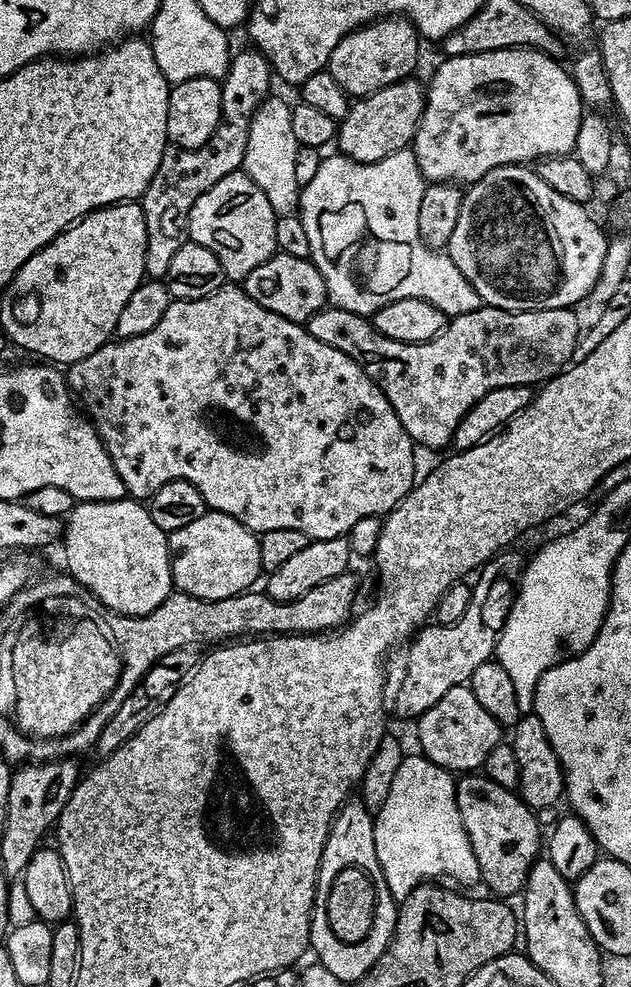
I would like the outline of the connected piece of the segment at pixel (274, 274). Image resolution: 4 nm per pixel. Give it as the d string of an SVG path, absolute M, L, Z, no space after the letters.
M281 251L262 262L262 266L250 270L242 281L242 287L246 295L258 302L258 306L266 306L266 310L296 324L307 325L309 318L329 303L324 276L311 259L294 258Z

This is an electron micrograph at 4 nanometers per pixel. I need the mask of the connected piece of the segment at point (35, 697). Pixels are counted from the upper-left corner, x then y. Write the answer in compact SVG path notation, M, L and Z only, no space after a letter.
M84 620L53 644L40 636L20 640L13 652L10 673L16 691L14 723L25 736L67 737L112 693L122 661L109 633L100 628L92 620Z

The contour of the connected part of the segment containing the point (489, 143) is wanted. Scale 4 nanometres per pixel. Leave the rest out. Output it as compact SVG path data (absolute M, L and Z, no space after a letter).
M507 48L506 50L479 52L476 56L474 54L450 56L441 59L441 61L441 64L436 68L436 73L432 76L432 81L427 81L426 95L424 97L424 113L420 119L416 136L410 145L410 151L416 156L416 161L420 167L420 172L424 175L425 181L434 184L471 186L495 168L501 168L507 164L528 166L533 162L539 161L541 158L567 156L573 151L575 139L578 138L579 122L585 114L586 105L580 99L578 86L572 80L571 71L565 65L563 68L559 64L561 62L559 59L550 57L536 48Z

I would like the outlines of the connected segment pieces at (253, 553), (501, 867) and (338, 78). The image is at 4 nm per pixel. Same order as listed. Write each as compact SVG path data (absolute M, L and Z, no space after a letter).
M206 510L202 518L189 522L182 526L182 530L174 530L167 533L168 557L172 563L172 582L179 591L190 594L194 598L203 600L221 600L237 596L240 592L247 592L253 587L256 579L261 579L262 569L258 546L260 541L257 533L247 528L238 518L234 518L225 512L213 512Z
M464 774L456 782L456 801L458 814L462 814L462 826L466 826L466 834L470 838L470 846L474 850L474 858L478 858L480 878L483 887L488 887L493 897L512 898L521 891L526 878L532 869L532 863L542 852L542 832L536 821L537 813L529 808L513 789L498 786L490 777L483 774Z
M386 16L346 34L346 38L334 46L334 54L330 54L326 71L334 74L334 82L338 82L349 97L363 98L394 82L409 79L415 73L412 71L416 68L420 44L422 37L409 20L402 16Z

